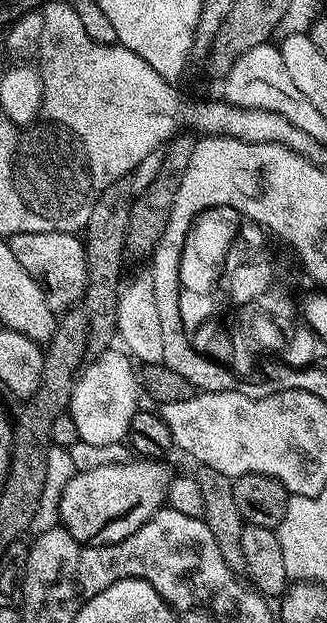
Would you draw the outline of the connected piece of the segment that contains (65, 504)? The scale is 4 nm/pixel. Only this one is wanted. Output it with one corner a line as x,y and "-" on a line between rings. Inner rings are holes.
135,458
133,461
104,465
90,471
80,471
64,485
60,497
61,526
77,543
92,543
102,547
132,537
157,511
163,510
172,471
157,459

